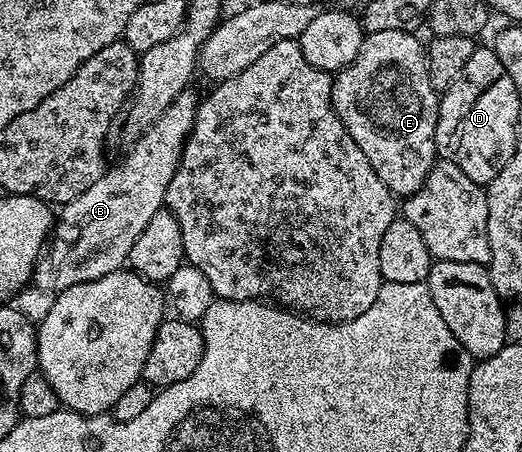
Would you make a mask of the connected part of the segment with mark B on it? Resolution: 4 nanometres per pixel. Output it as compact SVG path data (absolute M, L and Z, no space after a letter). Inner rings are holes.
M187 90L175 98L172 106L133 141L134 146L122 164L107 167L105 174L92 182L80 198L61 205L48 251L39 257L34 268L34 286L57 294L125 267L132 246L136 246L136 238L140 238L144 226L152 222L152 214L163 211L168 182L172 182L172 174L176 174L182 151L194 128L194 113L200 107L200 101L192 93Z

